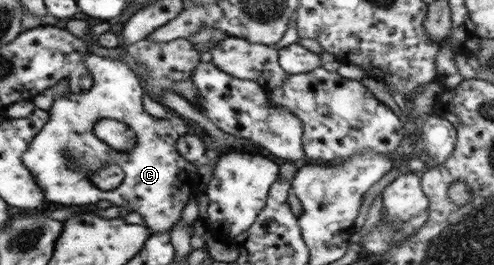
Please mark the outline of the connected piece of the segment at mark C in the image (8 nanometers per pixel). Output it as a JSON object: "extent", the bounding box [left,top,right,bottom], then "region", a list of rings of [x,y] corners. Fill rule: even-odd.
{"extent":[21,53,204,233],"region":[[[90,53],[83,57],[83,65],[90,73],[91,88],[84,93],[55,96],[46,111],[47,123],[33,136],[21,155],[22,165],[33,175],[44,201],[87,205],[103,199],[138,213],[150,233],[169,231],[180,219],[190,194],[196,192],[199,177],[195,165],[178,155],[176,139],[189,133],[204,136],[203,129],[196,122],[188,122],[179,115],[171,114],[162,120],[149,115],[143,109],[141,98],[145,93],[132,65]],[[100,119],[125,123],[135,134],[135,147],[129,151],[115,151],[97,139],[92,127]],[[67,162],[71,162],[70,166]],[[107,164],[118,165],[124,177],[117,187],[99,191],[87,175]]]}

